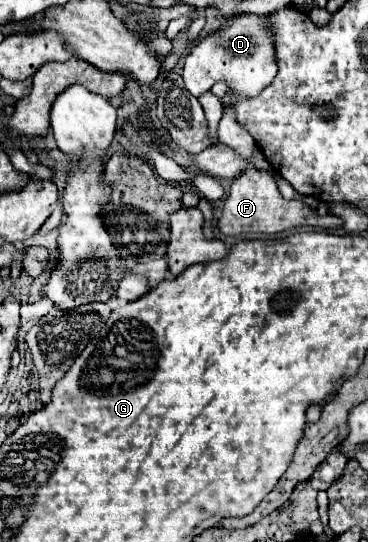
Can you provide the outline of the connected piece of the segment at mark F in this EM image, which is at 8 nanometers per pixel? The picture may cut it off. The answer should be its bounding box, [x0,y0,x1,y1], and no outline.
[218,169,342,237]

